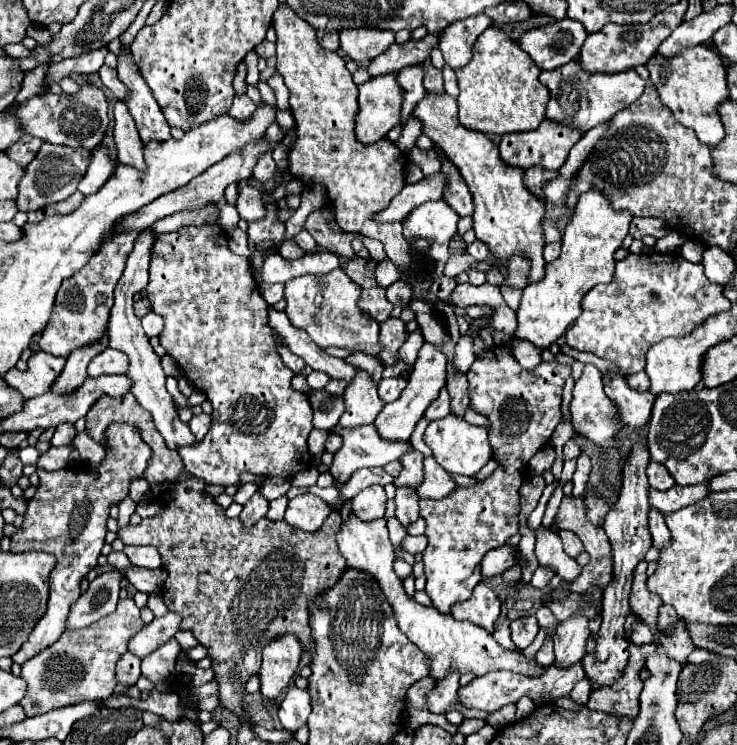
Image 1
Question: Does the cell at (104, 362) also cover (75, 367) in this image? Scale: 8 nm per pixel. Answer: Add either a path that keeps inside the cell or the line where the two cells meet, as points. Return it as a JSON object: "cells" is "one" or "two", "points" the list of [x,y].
{"cells":"two","points":[[88,376],[88,366],[89,363],[93,360],[93,357],[96,357],[97,355],[99,355],[99,353],[102,353],[109,346]]}

